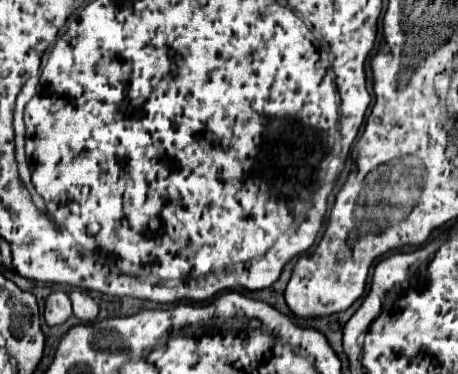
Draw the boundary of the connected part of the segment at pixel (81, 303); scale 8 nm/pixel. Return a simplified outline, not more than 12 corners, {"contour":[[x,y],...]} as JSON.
{"contour":[[71,290],[69,300],[79,320],[97,318],[99,306],[89,294]]}

